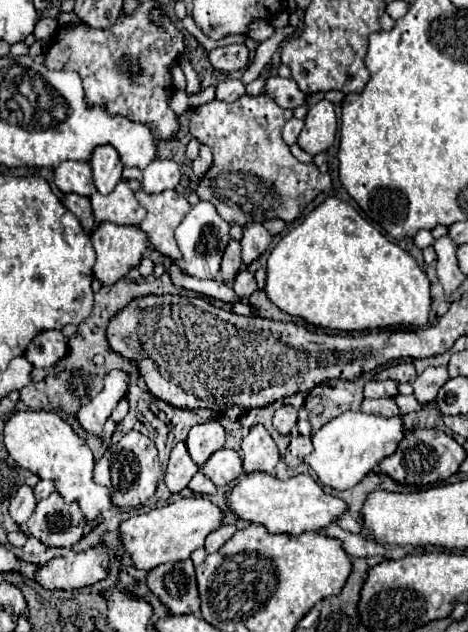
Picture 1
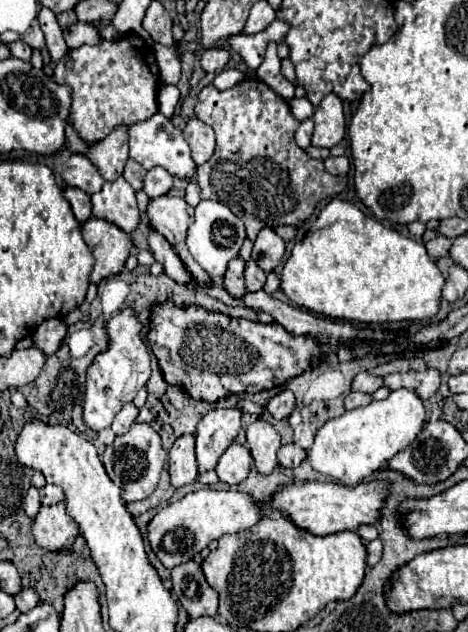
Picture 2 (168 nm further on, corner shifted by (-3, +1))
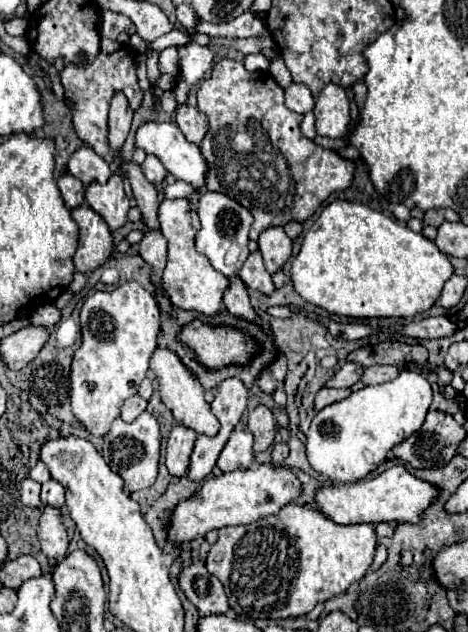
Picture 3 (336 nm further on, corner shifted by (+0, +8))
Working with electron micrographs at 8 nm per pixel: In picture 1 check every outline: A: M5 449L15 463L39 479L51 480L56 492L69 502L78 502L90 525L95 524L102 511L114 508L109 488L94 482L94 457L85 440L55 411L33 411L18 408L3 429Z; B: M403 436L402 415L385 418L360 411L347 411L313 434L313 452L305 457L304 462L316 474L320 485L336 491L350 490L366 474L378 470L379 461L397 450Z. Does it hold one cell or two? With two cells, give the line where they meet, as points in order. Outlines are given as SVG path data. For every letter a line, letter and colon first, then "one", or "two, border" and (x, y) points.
A: one
B: one

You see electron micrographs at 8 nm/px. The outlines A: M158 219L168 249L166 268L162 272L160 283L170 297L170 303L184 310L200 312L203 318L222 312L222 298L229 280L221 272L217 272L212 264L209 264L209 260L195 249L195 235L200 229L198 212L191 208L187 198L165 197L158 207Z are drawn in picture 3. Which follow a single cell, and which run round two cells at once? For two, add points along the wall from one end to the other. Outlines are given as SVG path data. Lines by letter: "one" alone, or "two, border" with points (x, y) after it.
A: one

